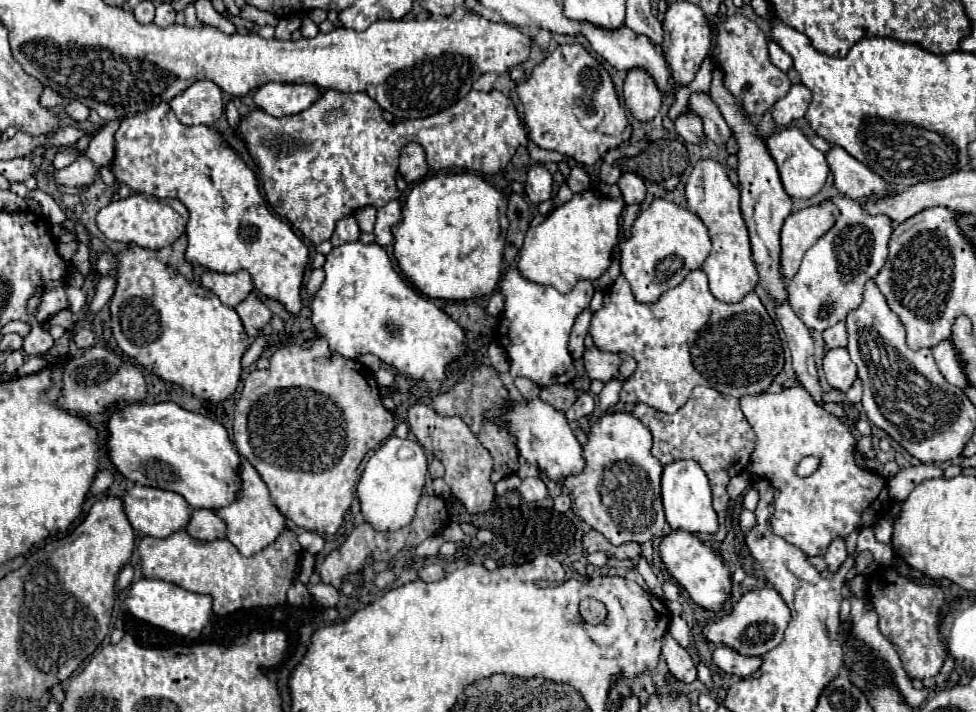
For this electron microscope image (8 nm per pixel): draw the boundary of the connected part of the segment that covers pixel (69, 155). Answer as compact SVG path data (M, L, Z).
M62 150L62 152L58 152L58 154L54 156L52 166L54 166L54 168L64 168L64 166L72 164L72 160L76 160L76 156L78 156L78 152L74 152L74 150Z

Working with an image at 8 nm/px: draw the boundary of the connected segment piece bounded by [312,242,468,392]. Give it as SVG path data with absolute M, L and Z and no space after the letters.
M348 242L334 248L326 256L324 272L326 280L312 302L312 324L316 334L324 338L334 352L348 360L354 360L360 354L374 354L388 366L394 366L400 374L406 374L412 380L424 380L430 392L438 392L446 382L446 366L468 352L462 326L432 300L410 288L394 270L386 250L378 244Z

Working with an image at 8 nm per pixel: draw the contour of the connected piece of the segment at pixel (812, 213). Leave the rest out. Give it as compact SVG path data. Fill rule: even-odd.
M832 202L818 206L808 206L798 212L792 212L782 226L780 234L780 274L790 280L802 262L804 252L818 242L836 222L838 208Z

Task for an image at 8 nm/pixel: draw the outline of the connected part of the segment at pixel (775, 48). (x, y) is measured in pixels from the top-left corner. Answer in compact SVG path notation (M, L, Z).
M774 40L768 42L768 54L770 54L772 64L778 66L782 72L788 72L788 68L792 68L792 58Z

